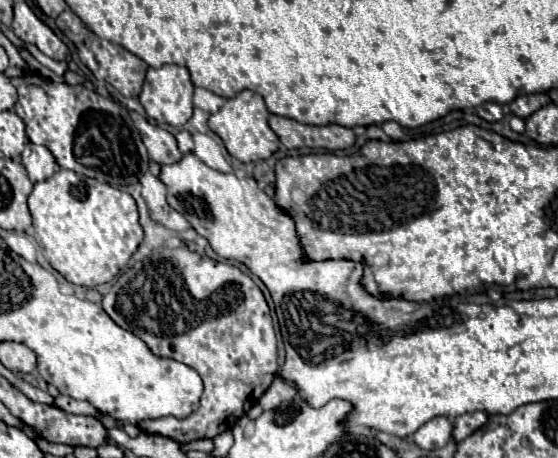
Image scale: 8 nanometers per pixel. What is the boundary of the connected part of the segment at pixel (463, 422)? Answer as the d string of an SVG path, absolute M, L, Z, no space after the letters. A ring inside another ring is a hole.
M470 412L470 414L462 414L462 416L454 418L454 422L452 422L452 438L456 442L460 442L462 438L466 438L474 430L478 430L478 426L482 426L486 422L486 418L488 418L486 412Z

